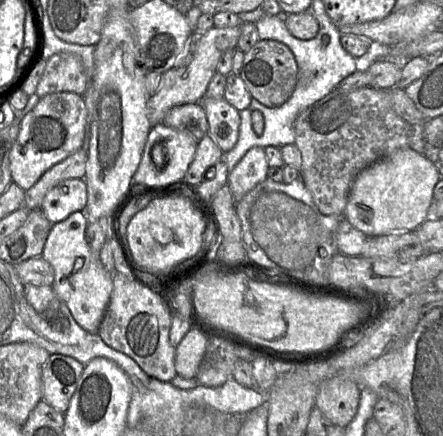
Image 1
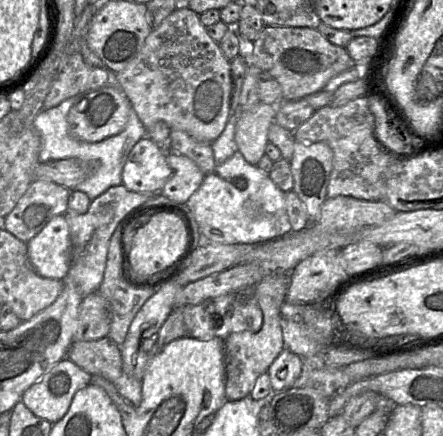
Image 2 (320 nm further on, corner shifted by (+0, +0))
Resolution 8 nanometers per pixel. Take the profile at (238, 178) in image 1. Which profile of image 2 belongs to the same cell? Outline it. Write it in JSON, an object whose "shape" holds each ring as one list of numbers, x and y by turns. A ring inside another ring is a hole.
{"shape":[[259,103,242,110,235,127,238,151,251,165,257,166,268,142,268,131,275,122,277,106]]}

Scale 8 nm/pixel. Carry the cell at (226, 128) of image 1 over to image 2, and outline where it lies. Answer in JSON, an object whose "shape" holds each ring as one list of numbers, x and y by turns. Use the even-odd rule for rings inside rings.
{"shape":[[184,8,176,9,159,26,153,27,141,51,116,77,145,127,163,121,197,141,212,143,231,115,230,63,219,43,208,35,199,15]]}

